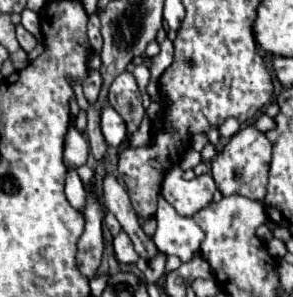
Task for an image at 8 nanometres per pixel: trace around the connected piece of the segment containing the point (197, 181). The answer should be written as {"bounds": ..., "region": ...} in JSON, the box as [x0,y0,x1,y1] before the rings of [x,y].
{"bounds":[163,173,215,217],"region":[[[211,173],[197,175],[191,181],[175,179],[175,189],[163,189],[163,197],[177,209],[177,213],[191,217],[195,211],[207,207],[215,193]]]}

